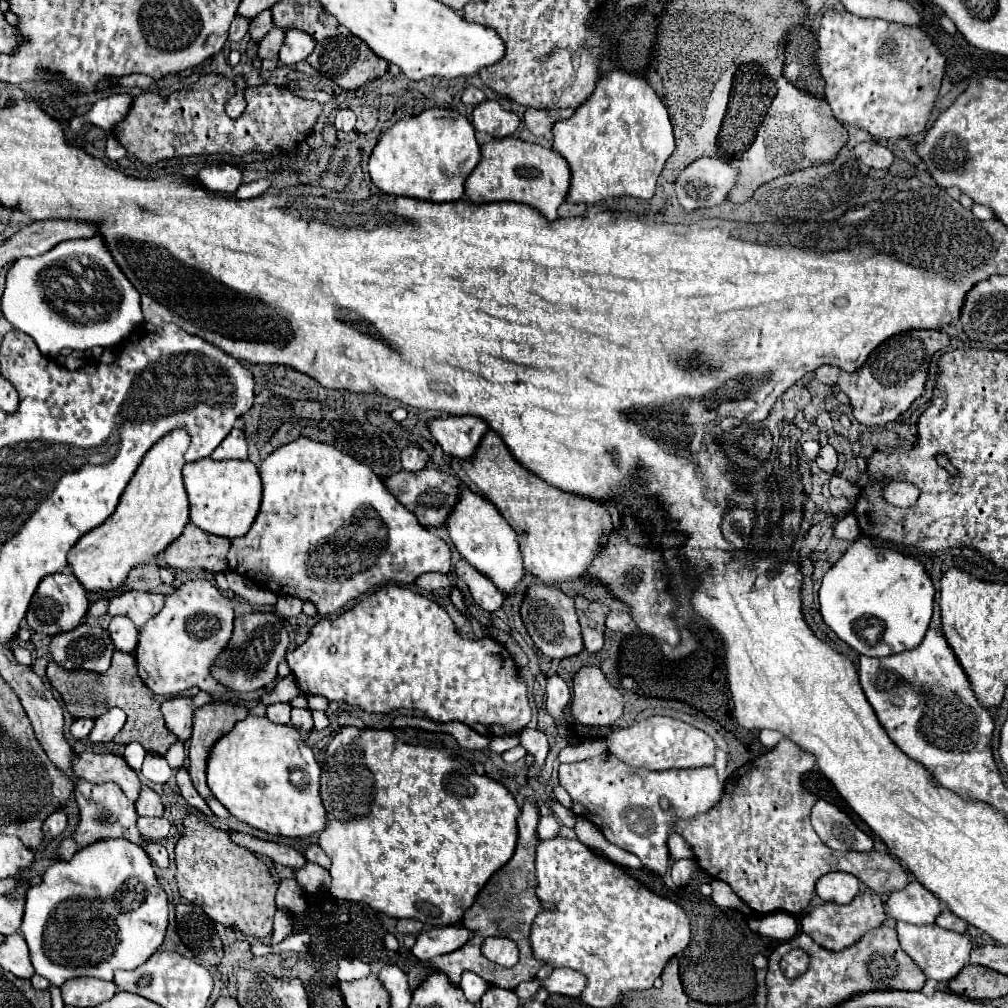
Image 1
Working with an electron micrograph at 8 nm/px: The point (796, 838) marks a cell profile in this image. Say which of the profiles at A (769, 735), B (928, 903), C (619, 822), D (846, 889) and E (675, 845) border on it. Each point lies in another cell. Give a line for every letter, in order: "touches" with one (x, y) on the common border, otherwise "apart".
A: touches (774, 745)
B: touches (901, 888)
C: touches (700, 813)
D: touches (837, 871)
E: touches (686, 842)

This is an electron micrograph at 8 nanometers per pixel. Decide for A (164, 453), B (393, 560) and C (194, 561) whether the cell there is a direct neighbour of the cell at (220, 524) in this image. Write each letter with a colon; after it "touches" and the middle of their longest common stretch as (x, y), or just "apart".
A: touches (186, 492)
B: touches (259, 506)
C: touches (209, 532)

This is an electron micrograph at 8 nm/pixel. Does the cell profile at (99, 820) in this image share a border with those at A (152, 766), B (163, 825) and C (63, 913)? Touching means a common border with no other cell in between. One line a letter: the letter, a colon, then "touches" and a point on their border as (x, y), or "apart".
A: apart
B: touches (137, 830)
C: touches (113, 837)

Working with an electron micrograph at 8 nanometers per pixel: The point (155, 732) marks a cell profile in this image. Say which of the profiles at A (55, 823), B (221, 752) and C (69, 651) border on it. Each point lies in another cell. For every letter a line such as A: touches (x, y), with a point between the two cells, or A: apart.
A: apart
B: apart
C: touches (83, 669)

